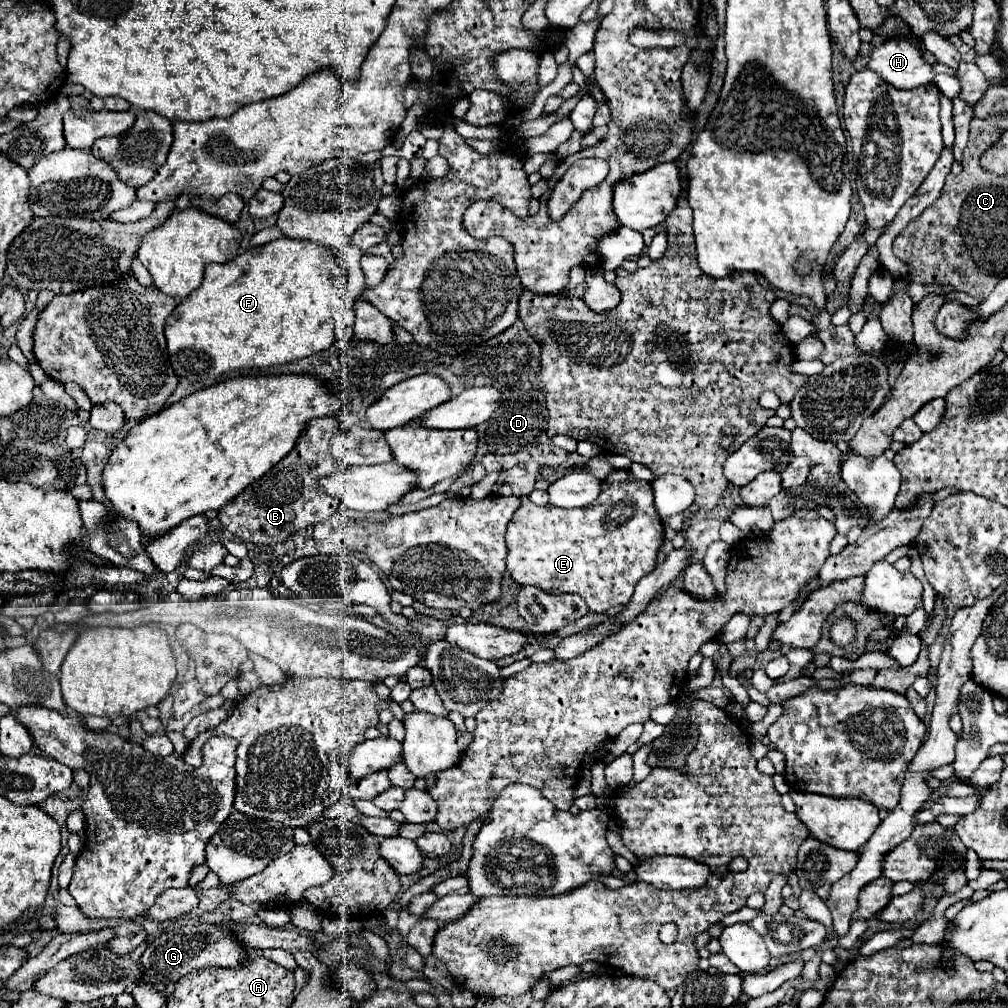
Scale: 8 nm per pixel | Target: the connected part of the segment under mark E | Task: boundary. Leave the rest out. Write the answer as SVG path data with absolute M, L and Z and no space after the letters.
M615 469L615 479L603 479L601 495L593 505L581 509L537 507L527 497L515 511L507 529L507 571L519 585L537 585L547 591L579 593L591 613L603 613L609 607L627 605L641 577L657 565L657 553L663 543L663 525L653 505L651 483L639 481L629 469Z

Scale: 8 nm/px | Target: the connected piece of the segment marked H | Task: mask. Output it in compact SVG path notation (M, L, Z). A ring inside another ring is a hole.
M891 39L885 45L875 47L867 67L897 89L915 89L927 85L935 75L931 65L927 65L921 57L921 51L907 39Z

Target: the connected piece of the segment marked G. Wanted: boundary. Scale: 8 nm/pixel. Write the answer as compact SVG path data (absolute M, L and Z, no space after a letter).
M193 925L193 927L181 927L179 931L167 931L153 939L147 949L139 957L139 965L143 965L143 979L139 983L151 983L159 989L159 993L165 997L165 1001L171 997L173 985L185 977L187 973L195 969L219 969L219 967L237 967L239 961L249 951L241 947L227 929L221 929L217 925Z

